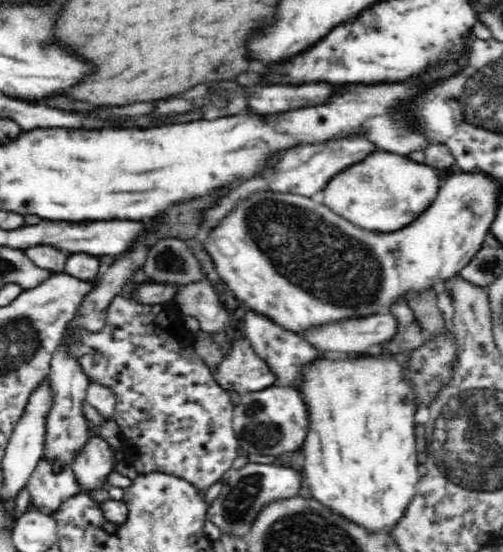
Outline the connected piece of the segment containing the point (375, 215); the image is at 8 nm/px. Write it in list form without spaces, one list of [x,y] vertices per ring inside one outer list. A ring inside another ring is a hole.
[[[378,150],[361,160],[334,175],[318,195],[320,202],[355,226],[376,232],[400,230],[436,198],[440,178],[434,168],[412,162],[412,157]]]

